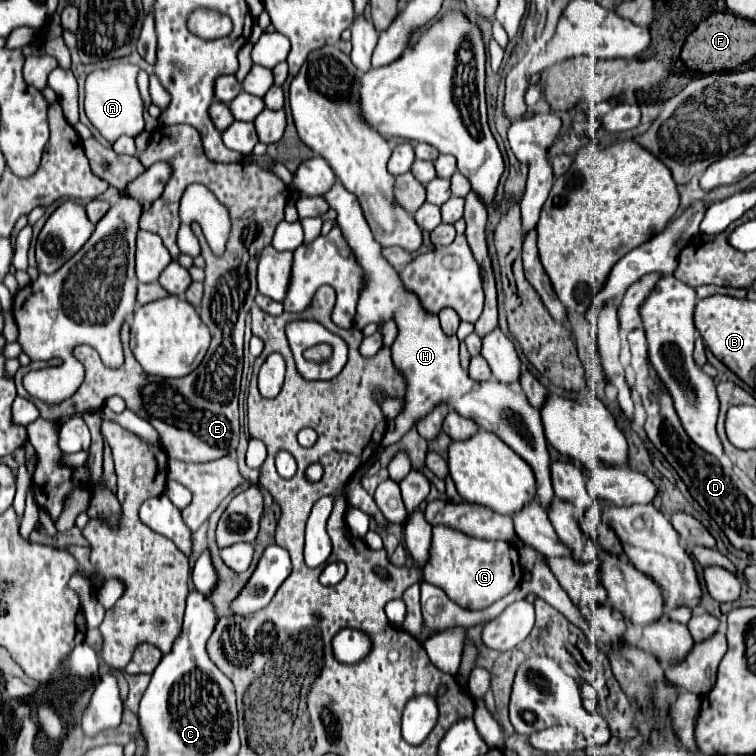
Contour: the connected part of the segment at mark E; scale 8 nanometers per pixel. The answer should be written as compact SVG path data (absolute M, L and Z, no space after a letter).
M179 124L179 126L157 126L151 134L151 144L147 146L145 152L139 154L139 160L149 166L155 162L167 162L171 166L171 182L167 182L165 192L161 194L159 200L155 200L149 210L143 210L143 216L139 220L141 230L161 230L161 218L179 218L179 200L181 194L185 192L185 188L193 182L199 182L203 186L207 186L221 204L225 204L231 212L231 220L233 220L233 232L227 244L227 252L223 258L217 258L211 248L207 246L205 238L199 238L201 248L203 248L203 258L207 262L205 268L205 296L201 302L201 318L207 324L207 328L211 330L211 346L209 352L205 354L203 362L187 376L183 378L175 378L175 380L165 380L165 378L157 378L147 374L139 362L135 360L135 356L131 354L129 346L131 328L123 324L121 330L121 340L123 340L123 348L125 348L125 364L117 370L105 368L105 364L101 362L99 354L81 344L73 350L73 356L85 366L85 380L83 386L79 386L77 394L63 400L61 404L55 406L39 406L41 410L41 418L59 422L65 416L73 416L73 412L81 414L81 412L91 412L91 410L99 410L105 400L113 394L121 396L127 402L127 408L131 408L135 414L139 414L141 418L149 420L149 424L159 432L159 438L163 442L163 448L167 452L169 458L175 460L183 460L183 462L211 462L217 458L223 458L223 452L227 450L235 450L239 444L239 408L237 408L237 396L239 396L239 382L241 382L241 370L243 370L243 334L245 334L245 318L249 314L249 308L255 302L257 296L257 262L259 256L263 252L263 246L267 246L275 234L277 224L285 218L285 204L289 198L289 188L285 186L285 182L273 174L271 170L261 170L257 166L251 166L247 162L233 162L233 164L215 164L209 162L207 156L203 154L201 148L201 138L199 132L187 124Z

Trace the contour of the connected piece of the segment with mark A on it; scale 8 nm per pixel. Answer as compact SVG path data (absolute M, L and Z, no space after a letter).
M117 64L107 70L95 70L85 82L85 114L103 138L115 142L119 136L137 136L143 132L143 100L137 88L139 68L133 64Z

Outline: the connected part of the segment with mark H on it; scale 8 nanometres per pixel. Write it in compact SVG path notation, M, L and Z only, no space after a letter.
M337 182L323 198L329 202L333 210L337 210L337 224L341 226L343 236L351 246L351 250L355 252L355 260L359 260L359 266L363 270L363 290L357 304L355 326L363 328L371 322L381 324L389 320L397 324L397 338L391 346L391 356L399 374L407 378L407 394L405 394L405 406L401 414L395 418L397 428L395 432L387 432L383 436L383 446L399 442L403 434L407 434L423 416L429 414L429 410L433 410L443 402L463 418L473 420L479 428L499 436L511 450L515 450L533 468L537 480L537 498L547 508L549 502L553 500L553 488L549 476L547 440L543 434L539 410L535 410L527 402L527 396L519 390L519 386L507 386L507 382L495 382L495 380L475 382L461 366L459 338L443 334L443 328L439 326L439 316L427 314L427 310L423 310L419 298L415 298L415 294L411 294L411 290L407 290L399 282L399 272L383 258L381 254L383 246L375 242L357 198L351 192L347 192L341 182Z

